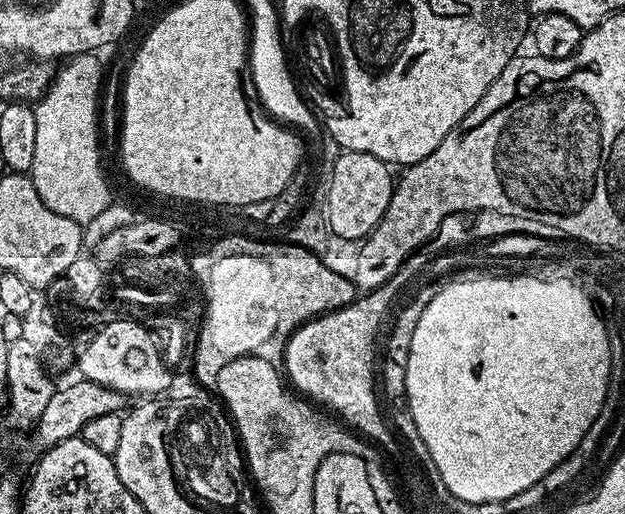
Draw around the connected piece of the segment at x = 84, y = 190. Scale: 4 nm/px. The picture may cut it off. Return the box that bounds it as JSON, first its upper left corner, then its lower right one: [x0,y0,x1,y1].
[31,54,110,222]

